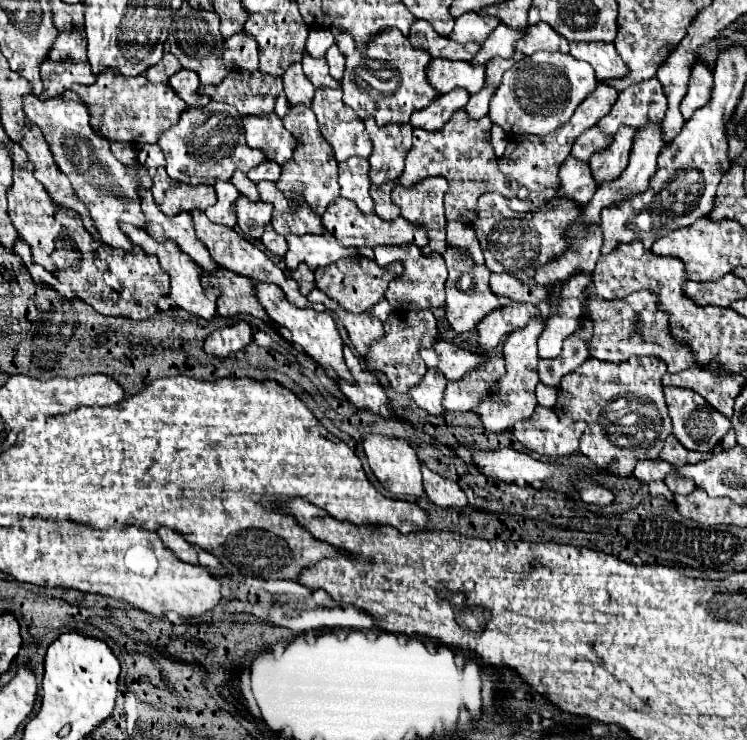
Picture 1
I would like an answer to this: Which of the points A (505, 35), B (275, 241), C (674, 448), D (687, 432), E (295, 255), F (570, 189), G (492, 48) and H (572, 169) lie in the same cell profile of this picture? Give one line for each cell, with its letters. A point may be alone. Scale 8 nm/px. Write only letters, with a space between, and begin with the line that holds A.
A G
B
C
D
E
F H

